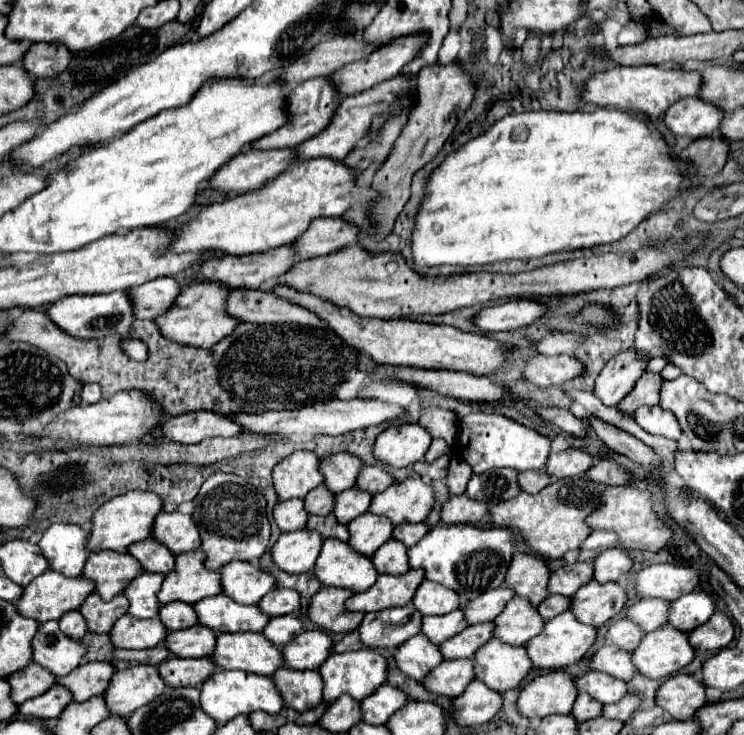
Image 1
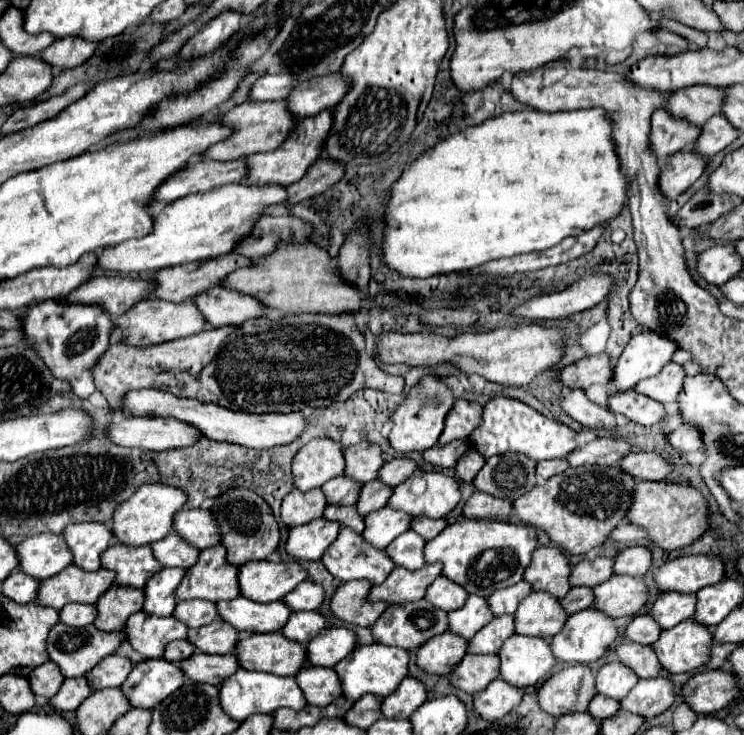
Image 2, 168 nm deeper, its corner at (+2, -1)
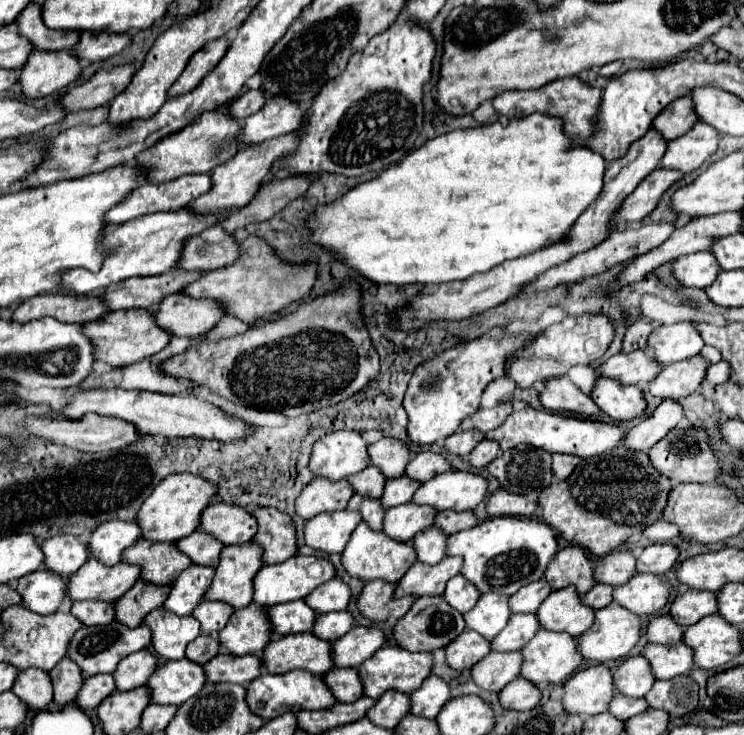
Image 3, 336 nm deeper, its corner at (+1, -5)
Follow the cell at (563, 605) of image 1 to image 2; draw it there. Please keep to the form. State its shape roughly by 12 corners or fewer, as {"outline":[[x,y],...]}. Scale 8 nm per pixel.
{"outline":[[574,587],[564,599],[564,609],[572,615],[594,605],[594,591]]}

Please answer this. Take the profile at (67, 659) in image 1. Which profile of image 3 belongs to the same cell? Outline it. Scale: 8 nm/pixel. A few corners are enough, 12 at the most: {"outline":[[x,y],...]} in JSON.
{"outline":[[81,627],[67,657],[85,677],[149,647],[147,627]]}

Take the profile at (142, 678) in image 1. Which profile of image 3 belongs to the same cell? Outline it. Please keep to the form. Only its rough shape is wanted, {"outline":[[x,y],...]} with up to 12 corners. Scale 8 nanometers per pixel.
{"outline":[[167,661],[147,681],[151,703],[179,705],[205,683],[203,667]]}

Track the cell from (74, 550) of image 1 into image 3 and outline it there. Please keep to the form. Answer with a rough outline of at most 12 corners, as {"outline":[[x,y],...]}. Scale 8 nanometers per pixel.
{"outline":[[103,523],[89,539],[91,557],[117,565],[139,539],[137,523]]}

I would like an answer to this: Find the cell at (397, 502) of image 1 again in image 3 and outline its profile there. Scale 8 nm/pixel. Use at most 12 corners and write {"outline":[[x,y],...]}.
{"outline":[[445,471],[425,481],[413,503],[471,511],[487,493],[473,473]]}

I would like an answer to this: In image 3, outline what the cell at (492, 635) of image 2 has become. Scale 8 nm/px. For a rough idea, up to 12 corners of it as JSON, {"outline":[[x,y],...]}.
{"outline":[[535,613],[511,615],[491,651],[519,651],[539,629]]}

